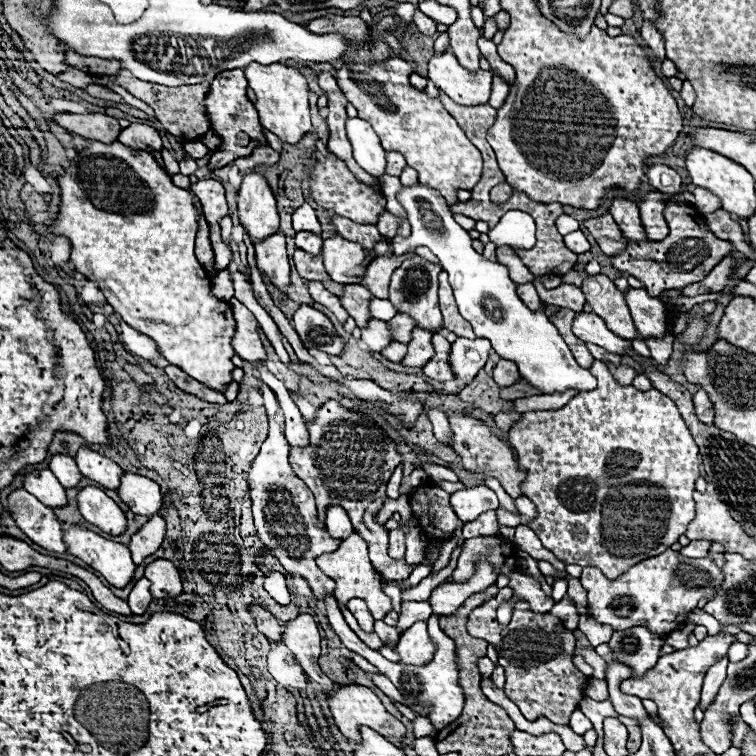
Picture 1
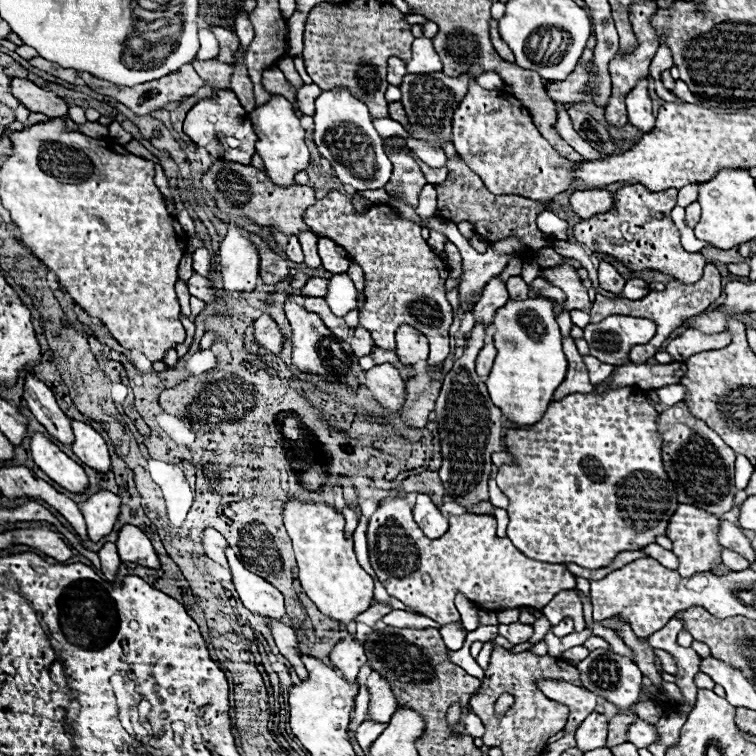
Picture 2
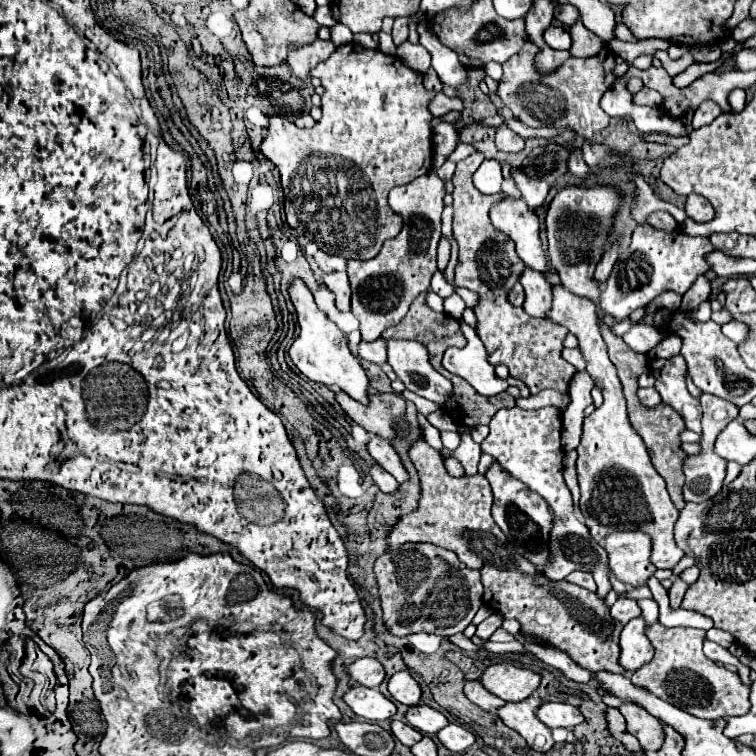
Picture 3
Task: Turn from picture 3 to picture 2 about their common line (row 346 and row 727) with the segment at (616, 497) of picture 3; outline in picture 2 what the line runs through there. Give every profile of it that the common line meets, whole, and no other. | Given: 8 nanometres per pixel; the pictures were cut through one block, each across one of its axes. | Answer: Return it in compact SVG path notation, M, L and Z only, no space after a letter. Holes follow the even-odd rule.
M592 712L576 730L576 748L580 748L582 752L588 750L596 750L606 746L606 726L608 726L608 718L604 714Z

